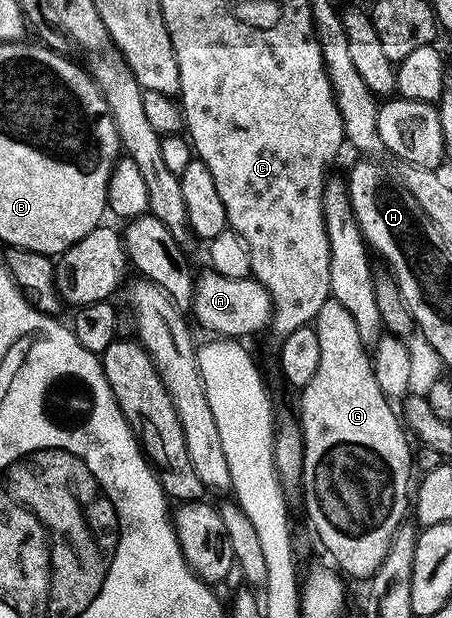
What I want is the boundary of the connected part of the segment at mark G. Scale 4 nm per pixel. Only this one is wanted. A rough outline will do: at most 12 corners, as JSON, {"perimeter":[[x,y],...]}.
{"perimeter":[[331,297],[301,388],[302,503],[366,581],[407,518],[407,432]]}

